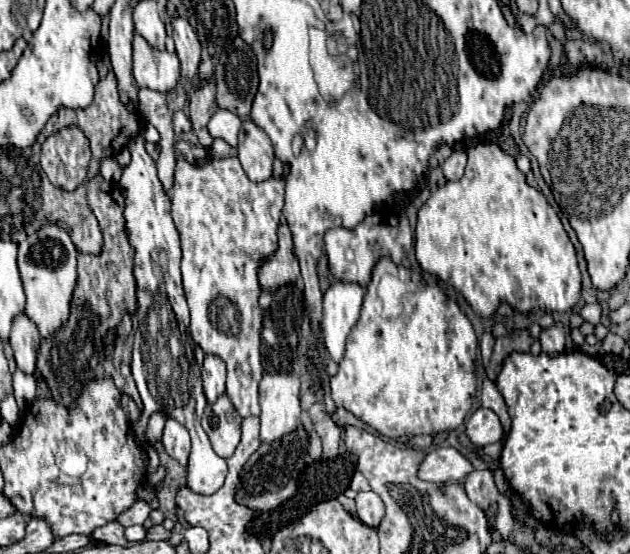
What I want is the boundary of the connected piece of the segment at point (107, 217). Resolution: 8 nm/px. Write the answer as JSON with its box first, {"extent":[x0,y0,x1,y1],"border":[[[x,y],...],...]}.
{"extent":[36,175,137,409],"border":[[[100,175],[88,181],[88,205],[98,219],[104,243],[98,255],[78,253],[78,283],[70,301],[68,321],[48,339],[42,339],[36,361],[36,377],[50,389],[54,401],[66,409],[74,409],[84,383],[80,375],[88,369],[92,353],[104,357],[104,337],[116,329],[124,313],[134,314],[137,307],[136,281],[132,275],[134,247],[128,239],[124,219],[124,197],[120,187],[108,185]]]}

